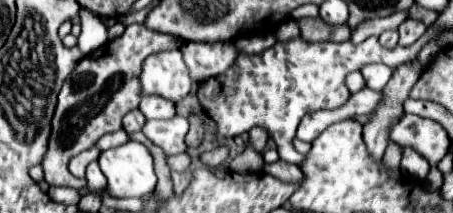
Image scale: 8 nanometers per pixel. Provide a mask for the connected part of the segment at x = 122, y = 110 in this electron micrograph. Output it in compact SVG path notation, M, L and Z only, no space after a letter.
M129 24L125 32L119 38L109 40L95 52L87 54L73 74L65 80L59 102L53 116L53 130L49 140L49 150L45 154L45 160L41 162L45 180L51 186L69 186L69 188L83 188L85 180L75 178L67 166L69 160L89 150L103 134L121 130L123 116L137 108L141 102L141 64L147 56L161 52L161 50L173 50L179 48L179 40L169 34L153 32L143 28L143 24Z

